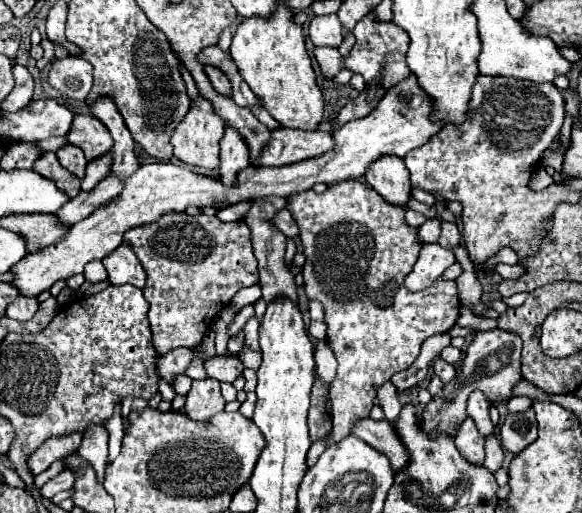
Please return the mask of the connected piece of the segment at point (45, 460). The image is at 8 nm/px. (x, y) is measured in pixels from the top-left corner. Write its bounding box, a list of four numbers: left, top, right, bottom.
[29,433,81,475]

